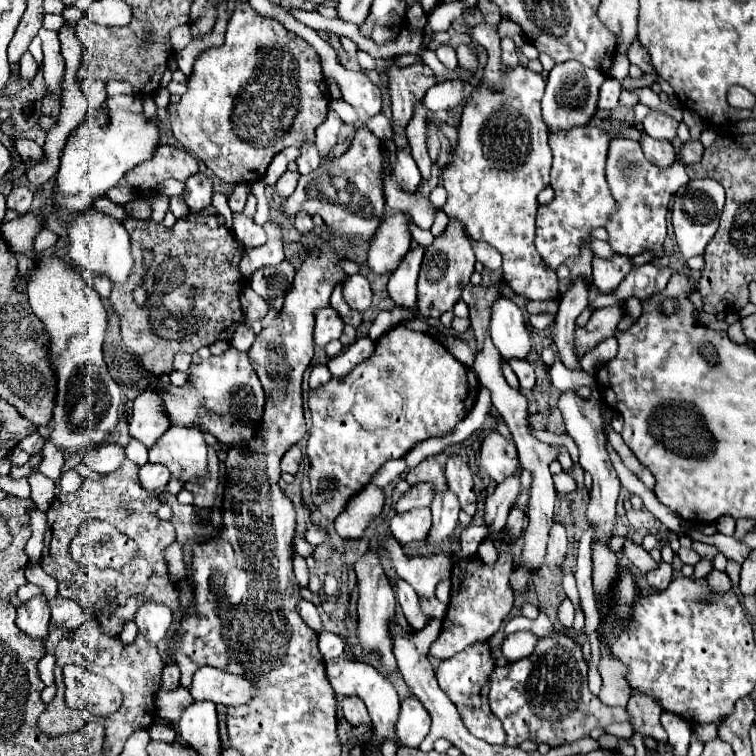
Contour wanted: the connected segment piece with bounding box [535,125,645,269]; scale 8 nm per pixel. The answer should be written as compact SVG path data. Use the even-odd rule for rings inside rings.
M589 125L587 129L571 129L571 133L549 135L549 145L553 151L551 187L555 191L555 199L537 211L535 245L551 269L559 267L569 257L579 257L581 241L589 241L591 229L603 227L615 209L615 199L611 197L611 191L607 189L607 181L603 177L603 165L607 161L607 145L611 141L611 135L623 135L640 141L643 133L643 129L636 127L621 133L607 133Z

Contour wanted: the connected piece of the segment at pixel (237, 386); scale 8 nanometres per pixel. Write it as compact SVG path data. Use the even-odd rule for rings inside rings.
M229 347L227 355L211 355L207 361L195 365L191 379L193 383L187 387L161 387L161 395L171 423L205 427L225 445L249 441L255 433L265 405L265 393L249 363L249 355L237 351L235 347Z

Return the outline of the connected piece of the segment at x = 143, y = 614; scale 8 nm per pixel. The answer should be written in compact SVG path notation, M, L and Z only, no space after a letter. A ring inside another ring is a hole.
M145 601L139 605L139 609L135 613L135 623L139 627L139 633L143 633L149 641L159 643L167 635L171 617L173 617L173 613L165 605Z

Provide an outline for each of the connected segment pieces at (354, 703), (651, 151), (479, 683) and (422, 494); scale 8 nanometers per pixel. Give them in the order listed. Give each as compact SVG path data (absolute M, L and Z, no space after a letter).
M343 697L341 701L341 709L343 709L343 717L351 723L351 725L365 725L371 723L367 709L363 705L363 701L359 697Z
M645 135L641 139L641 145L645 157L659 167L671 167L677 161L677 153L669 141L655 141L653 137Z
M477 641L469 649L463 649L455 657L443 659L437 669L439 687L449 695L449 699L455 703L465 727L475 737L491 743L491 745L505 745L507 735L503 731L501 721L491 713L489 707L489 677L495 669L495 659L489 647L489 641Z
M419 483L401 495L401 499L397 501L397 513L409 511L415 507L429 507L433 497L435 497L433 485L431 483Z

